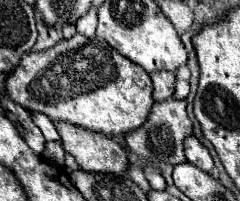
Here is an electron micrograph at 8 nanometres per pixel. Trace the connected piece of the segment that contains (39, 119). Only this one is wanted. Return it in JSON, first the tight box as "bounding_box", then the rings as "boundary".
{"bounding_box":[32,112,60,142],"boundary":[[[32,112],[32,120],[34,120],[34,124],[42,130],[42,134],[44,134],[46,140],[54,140],[54,142],[60,140],[60,136],[58,136],[54,124],[48,120],[48,116],[44,116],[44,114],[40,114],[40,112]]]}

